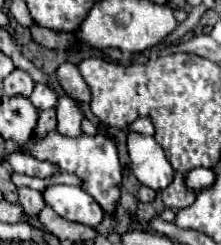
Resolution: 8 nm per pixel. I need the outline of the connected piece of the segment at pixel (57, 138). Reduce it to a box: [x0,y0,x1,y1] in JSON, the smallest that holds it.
[28,131,122,213]

